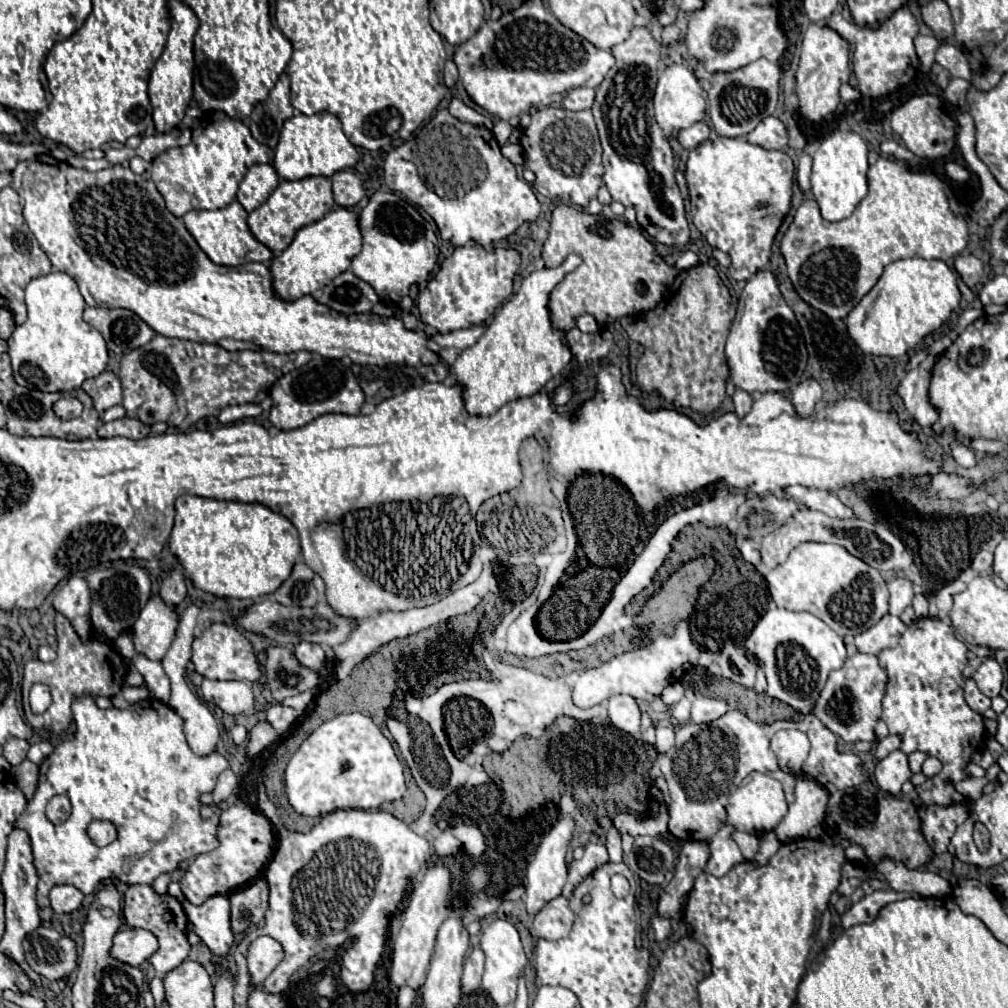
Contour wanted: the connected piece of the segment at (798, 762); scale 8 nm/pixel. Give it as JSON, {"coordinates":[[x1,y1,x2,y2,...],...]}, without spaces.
{"coordinates":[[798,729,778,731,771,739,771,749,777,756,780,769,791,775,800,772,810,747,808,737]]}

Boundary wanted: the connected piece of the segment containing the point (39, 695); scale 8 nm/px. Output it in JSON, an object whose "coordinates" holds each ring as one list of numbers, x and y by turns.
{"coordinates":[[44,683,32,685,32,689,30,689,30,707,32,707,32,711,34,713,44,713,50,703,52,703,50,689]]}

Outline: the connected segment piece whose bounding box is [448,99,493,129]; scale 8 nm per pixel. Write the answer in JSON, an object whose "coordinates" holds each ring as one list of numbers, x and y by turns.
{"coordinates":[[452,99,448,111,452,113,452,117,456,117,458,121,464,121,464,123,470,123,474,127,484,127,484,129,493,129,493,121,486,115,480,115,478,111,466,107,460,99]]}

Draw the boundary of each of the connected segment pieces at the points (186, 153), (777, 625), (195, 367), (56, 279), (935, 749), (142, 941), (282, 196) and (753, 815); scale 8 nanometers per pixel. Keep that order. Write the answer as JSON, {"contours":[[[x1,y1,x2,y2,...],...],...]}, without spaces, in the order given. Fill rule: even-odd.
{"contours":[[[210,113,206,117,202,117,202,123,198,125,198,129,192,131,192,143,186,147,178,147,176,149,178,155,160,155,152,161,152,181,156,183,158,191,164,195,168,209,176,215,182,217,184,213,192,211,192,209,220,209,230,205,236,199,236,191,238,185,244,177,244,173,248,171,248,167,252,167,254,163,272,163,274,161,274,151,268,145,258,143,252,135,250,129,244,125,244,121,240,119,232,119,226,113]],[[770,607,768,613,756,623,744,643,748,655,754,655,768,679,766,695,784,701,800,713,812,713,820,689,824,689,828,673,840,669,846,661,846,647,840,635,812,613,796,613,780,607]],[[156,335,150,343,130,351,120,363,120,381,124,389,126,415,146,425,158,421,186,431,202,417,216,417,222,407,260,403,284,373,310,361,308,351,290,355,268,351,226,351,214,343,196,343]],[[52,271,32,279,26,287,26,305,28,319,16,325,16,331,8,339,8,355,18,385,38,391,72,391,106,369,107,345,104,337,82,319,86,301,72,277]],[[920,619,908,627,896,649,884,649,880,665,888,671,888,689,882,699,882,721,890,733,902,737,900,751,922,751,942,761,942,771,916,786,922,807,966,801,952,783,968,779,966,765,972,753,984,749,984,717,972,711,964,699,962,669,968,663,968,647,956,639,954,629,940,619]],[[126,929,114,935,110,953,112,957,116,957,126,965,140,967,156,949,158,949,158,941,150,931]],[[304,177,298,181,282,181,274,193,248,215,248,227,254,237,272,251,282,251,291,243,294,233,326,215,334,207,332,183,328,177]],[[750,773,742,781,742,785,728,797,726,813,728,813,728,823,738,831,746,831,752,835,762,835,772,831,788,813,788,805,786,805,780,781,764,773]]]}

